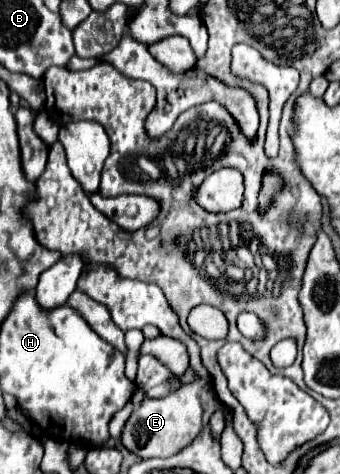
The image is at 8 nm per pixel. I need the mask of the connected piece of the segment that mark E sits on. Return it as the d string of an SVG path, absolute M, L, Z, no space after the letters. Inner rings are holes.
M210 377L197 379L165 398L145 398L143 404L133 410L123 428L123 446L139 458L165 458L187 446L199 434L201 426L209 423L209 416L221 406L215 392L210 391L213 390L212 384L208 382L211 382Z

